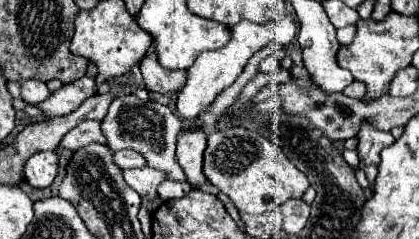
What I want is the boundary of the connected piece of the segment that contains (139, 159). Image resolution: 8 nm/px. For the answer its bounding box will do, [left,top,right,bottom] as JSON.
[114,150,148,170]

